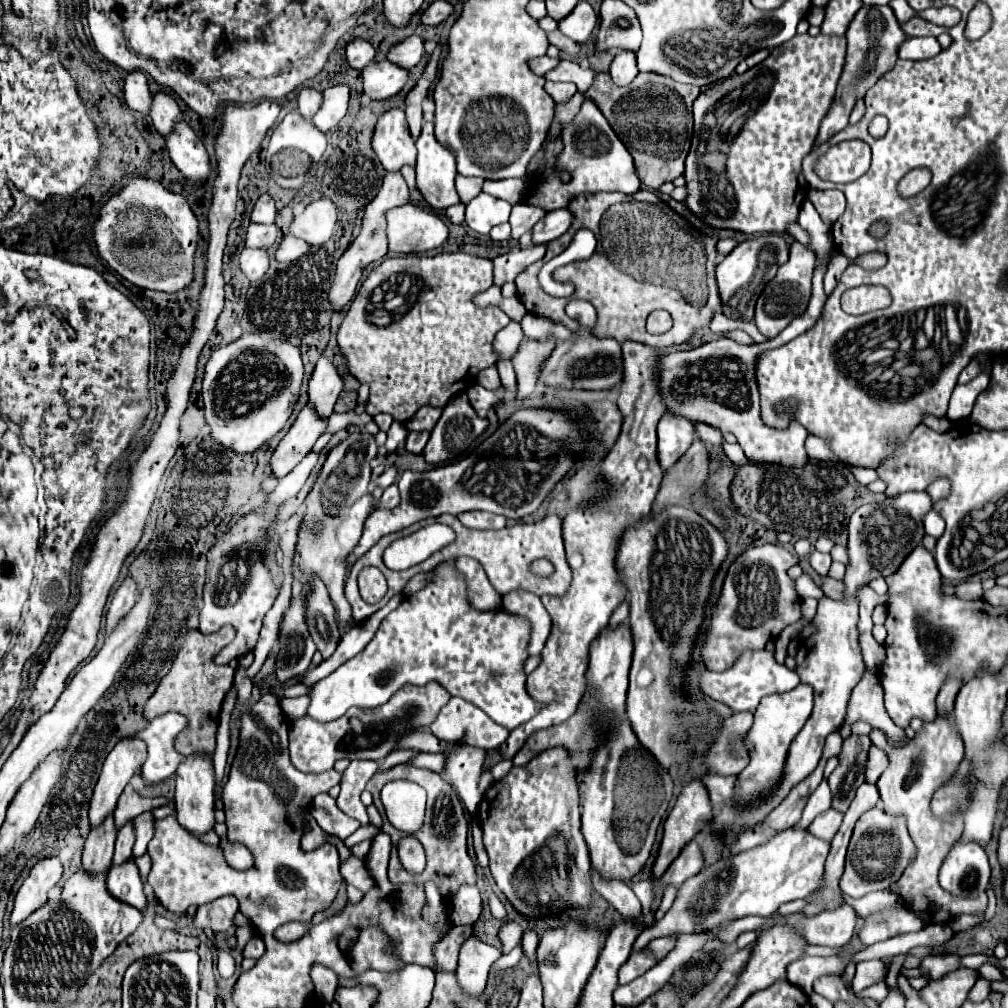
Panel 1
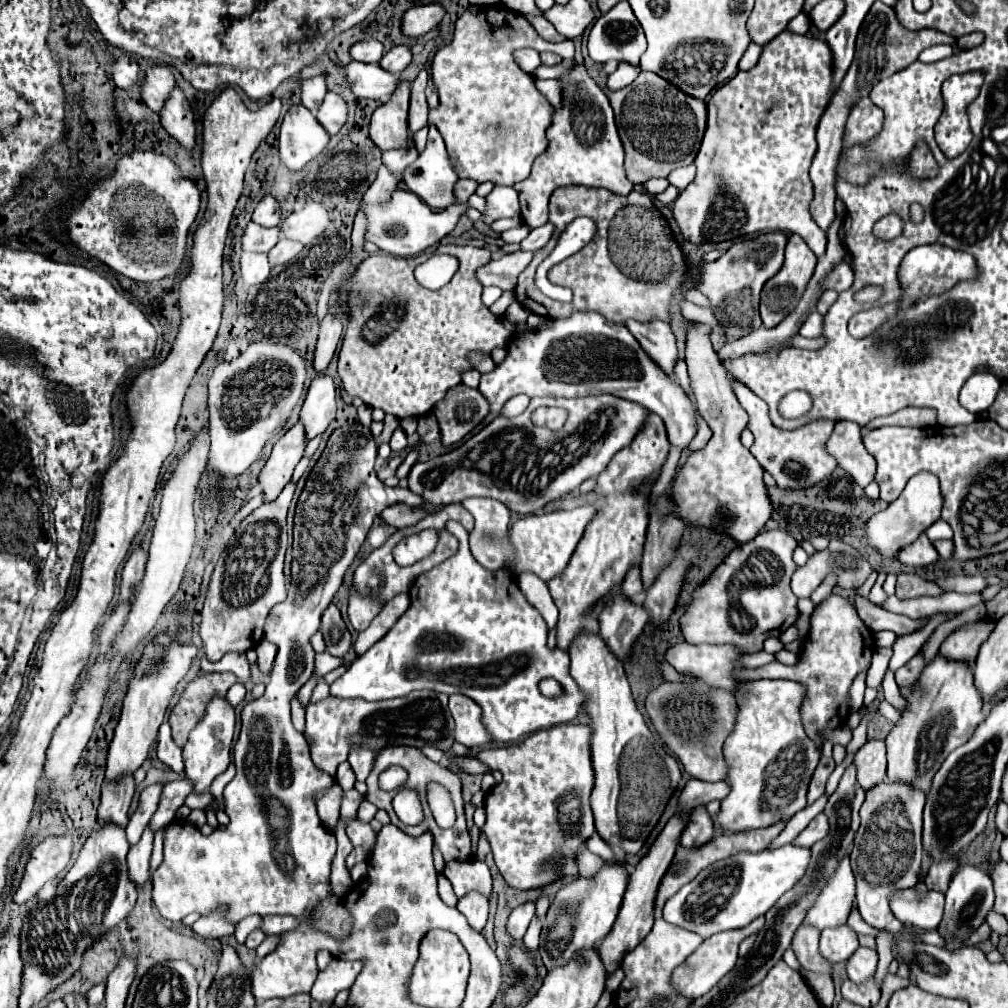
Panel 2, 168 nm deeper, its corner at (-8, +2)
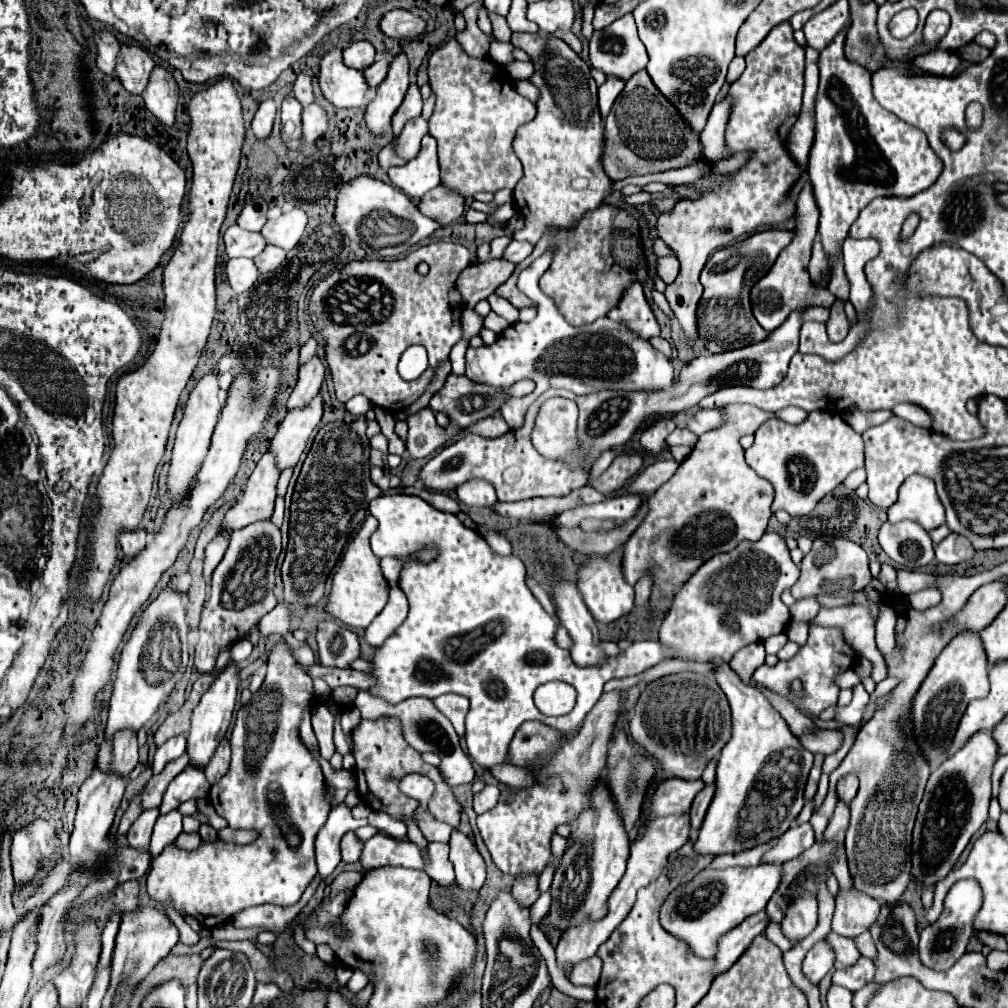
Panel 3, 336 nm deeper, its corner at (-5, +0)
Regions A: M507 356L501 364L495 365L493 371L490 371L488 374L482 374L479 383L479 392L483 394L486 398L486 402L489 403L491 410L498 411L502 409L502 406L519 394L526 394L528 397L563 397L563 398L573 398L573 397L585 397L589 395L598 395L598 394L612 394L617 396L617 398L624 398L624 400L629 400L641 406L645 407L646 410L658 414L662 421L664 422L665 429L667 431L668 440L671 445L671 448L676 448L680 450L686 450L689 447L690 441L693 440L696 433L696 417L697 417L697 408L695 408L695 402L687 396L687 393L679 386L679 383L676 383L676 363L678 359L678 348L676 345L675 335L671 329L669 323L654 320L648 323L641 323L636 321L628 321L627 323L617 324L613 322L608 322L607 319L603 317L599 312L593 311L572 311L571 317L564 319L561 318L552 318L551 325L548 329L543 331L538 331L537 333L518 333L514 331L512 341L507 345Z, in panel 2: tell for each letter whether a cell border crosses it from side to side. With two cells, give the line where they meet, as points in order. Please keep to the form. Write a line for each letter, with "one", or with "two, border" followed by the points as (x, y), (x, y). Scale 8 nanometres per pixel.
A: two, border (625, 325), (647, 356), (669, 378), (674, 380)

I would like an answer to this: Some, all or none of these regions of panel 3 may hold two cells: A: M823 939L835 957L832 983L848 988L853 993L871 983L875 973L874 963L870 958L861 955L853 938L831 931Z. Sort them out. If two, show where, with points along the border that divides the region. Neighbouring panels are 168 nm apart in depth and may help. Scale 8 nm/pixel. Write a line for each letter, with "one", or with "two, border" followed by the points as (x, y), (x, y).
A: two, border (860, 954), (853, 964), (835, 969)

